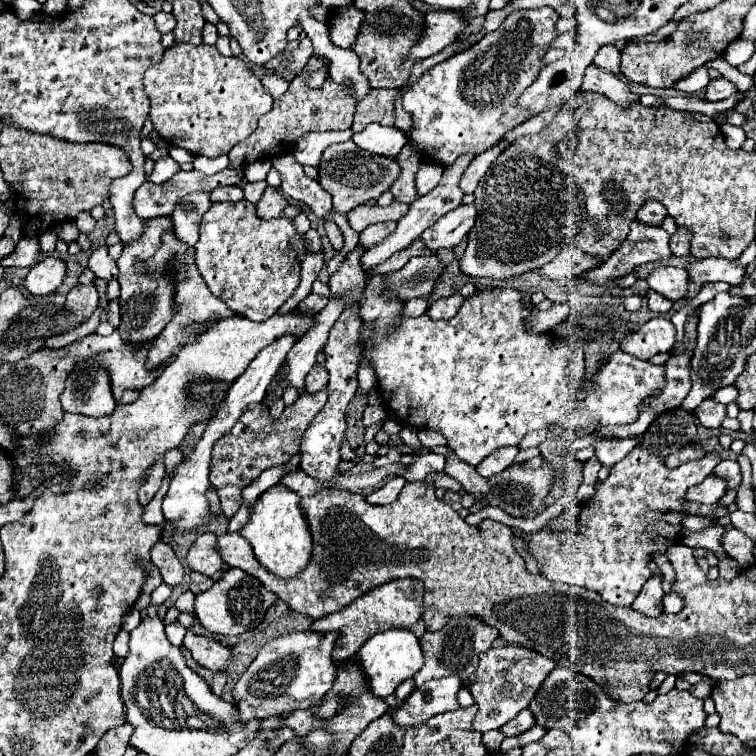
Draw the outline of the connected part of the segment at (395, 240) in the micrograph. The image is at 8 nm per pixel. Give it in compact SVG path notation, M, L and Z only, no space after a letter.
M464 157L464 161L460 161L460 165L456 165L456 169L444 169L444 175L442 175L440 185L438 185L434 191L430 191L428 195L422 195L420 199L416 199L416 201L410 205L408 213L398 221L396 231L390 233L382 243L378 243L378 245L374 245L374 247L370 247L370 249L364 251L364 255L360 257L360 265L362 265L362 271L364 271L364 273L370 273L376 265L380 265L380 263L386 261L388 257L392 257L396 251L402 251L402 249L406 249L408 245L412 245L416 239L420 239L420 235L424 233L424 229L432 227L442 215L446 215L448 211L456 209L456 207L462 203L462 195L464 195L464 193L460 193L458 181L460 181L464 169L468 167L468 163L470 163L472 159L474 159L474 157Z

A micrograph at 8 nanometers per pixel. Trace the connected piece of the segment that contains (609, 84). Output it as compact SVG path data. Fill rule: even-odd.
M588 65L582 89L606 95L610 101L614 101L616 105L622 105L622 107L630 107L640 101L640 95L632 93L630 87L622 79L598 69L596 65Z

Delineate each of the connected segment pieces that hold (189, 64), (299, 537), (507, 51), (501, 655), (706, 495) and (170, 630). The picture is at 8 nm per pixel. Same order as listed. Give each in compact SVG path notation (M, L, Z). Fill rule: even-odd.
M172 45L166 49L162 61L148 69L144 75L144 89L150 97L152 109L150 119L154 123L156 133L176 147L184 147L194 155L204 157L220 157L226 155L236 143L244 141L248 135L254 133L260 115L268 113L272 107L272 95L262 87L260 79L248 69L244 61L238 57L224 57L218 53L216 47L208 45Z
M282 483L270 487L260 495L258 503L254 505L250 523L240 531L240 535L250 541L260 565L282 579L292 579L300 571L304 571L314 549L306 517L300 509L300 495L296 495Z
M542 7L542 9L522 9L522 11L514 11L514 13L510 13L506 19L504 19L504 23L494 31L494 33L488 33L482 41L478 41L476 45L472 45L470 49L466 49L466 51L462 51L462 53L456 53L456 55L452 55L450 59L446 59L446 61L442 61L442 63L438 63L438 65L434 65L434 67L430 67L406 93L404 93L404 97L402 97L402 107L404 107L404 111L408 111L410 115L412 115L412 129L410 131L406 131L406 137L408 137L408 145L412 145L412 147L416 147L420 153L422 153L422 157L424 159L430 159L430 161L436 161L436 163L440 163L440 165L444 165L444 167L450 167L460 155L464 155L464 153L474 153L474 155L480 155L480 153L484 153L486 149L490 149L490 147L494 147L500 139L504 139L504 135L510 131L510 129L514 129L516 125L520 125L520 123L524 123L524 121L528 121L530 117L532 117L532 113L530 111L526 111L526 109L520 109L520 105L518 105L518 97L536 81L536 77L538 77L538 73L544 69L544 55L546 55L546 51L550 49L550 43L558 37L558 33L556 33L556 21L558 21L558 13L554 11L554 9L548 9L548 7Z
M506 645L500 649L488 649L486 653L482 653L476 673L466 683L466 687L470 689L478 705L474 729L480 733L486 733L492 729L500 729L504 723L514 719L522 709L528 707L536 689L542 685L544 677L548 677L548 673L556 665L558 665L556 661L520 645Z
M710 475L700 485L692 487L688 491L688 501L696 501L696 503L704 503L704 505L714 505L722 495L724 495L724 481L720 481L718 477Z
M178 621L166 625L166 637L168 637L168 641L170 641L172 645L182 647L182 639L184 639L184 635L186 635L186 627L182 627Z

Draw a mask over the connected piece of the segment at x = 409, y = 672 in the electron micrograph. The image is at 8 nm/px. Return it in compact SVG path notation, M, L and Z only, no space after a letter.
M390 629L384 633L378 633L376 637L368 639L366 645L362 645L352 657L350 661L356 661L366 677L366 683L370 687L370 693L374 697L386 699L388 695L394 693L394 689L408 677L414 677L416 671L420 669L420 665L424 663L422 657L422 649L418 643L418 637L410 631L402 631L402 629Z

